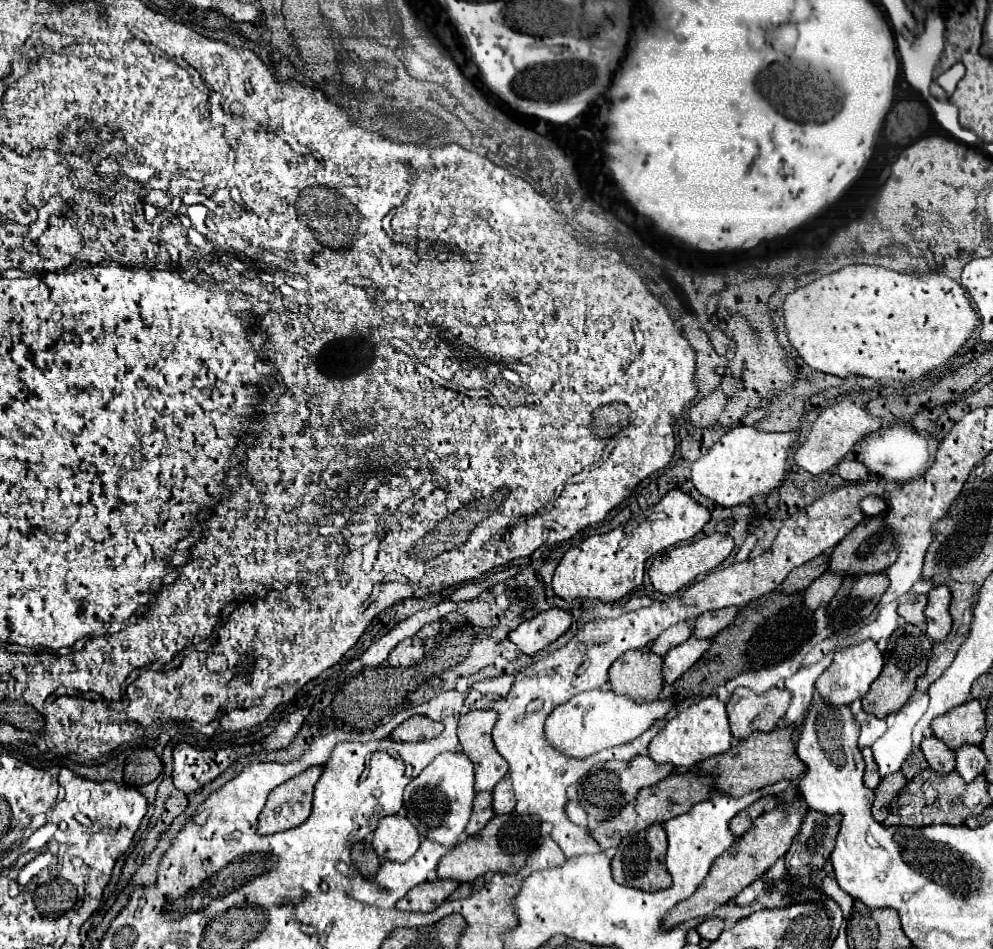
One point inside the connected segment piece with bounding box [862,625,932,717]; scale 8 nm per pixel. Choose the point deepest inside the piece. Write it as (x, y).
(908, 651)

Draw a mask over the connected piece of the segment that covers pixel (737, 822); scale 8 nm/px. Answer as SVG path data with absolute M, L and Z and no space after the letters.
M754 803L754 805L750 805L748 809L740 811L740 813L738 813L736 817L732 817L732 821L728 823L728 825L730 825L730 829L732 829L732 833L734 833L736 837L744 835L744 833L750 829L752 821L754 821L762 811L764 811L764 809L762 809L762 807L758 807L758 803Z

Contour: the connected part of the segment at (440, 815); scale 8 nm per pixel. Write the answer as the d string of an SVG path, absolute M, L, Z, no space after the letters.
M442 753L438 755L416 779L406 785L404 807L406 817L416 825L422 839L432 839L444 847L454 847L464 833L474 801L474 765L464 753Z

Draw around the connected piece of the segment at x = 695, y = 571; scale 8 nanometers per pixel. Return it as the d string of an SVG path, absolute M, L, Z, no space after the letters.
M714 533L714 535L706 535L702 537L700 541L694 541L694 543L688 543L688 545L680 545L680 547L674 547L662 555L658 555L650 569L648 569L648 575L650 575L650 581L654 585L656 591L664 593L664 595L674 595L678 593L682 587L686 587L688 583L692 583L700 573L708 573L712 571L714 567L718 567L734 549L734 541L730 535L722 535L722 533Z

